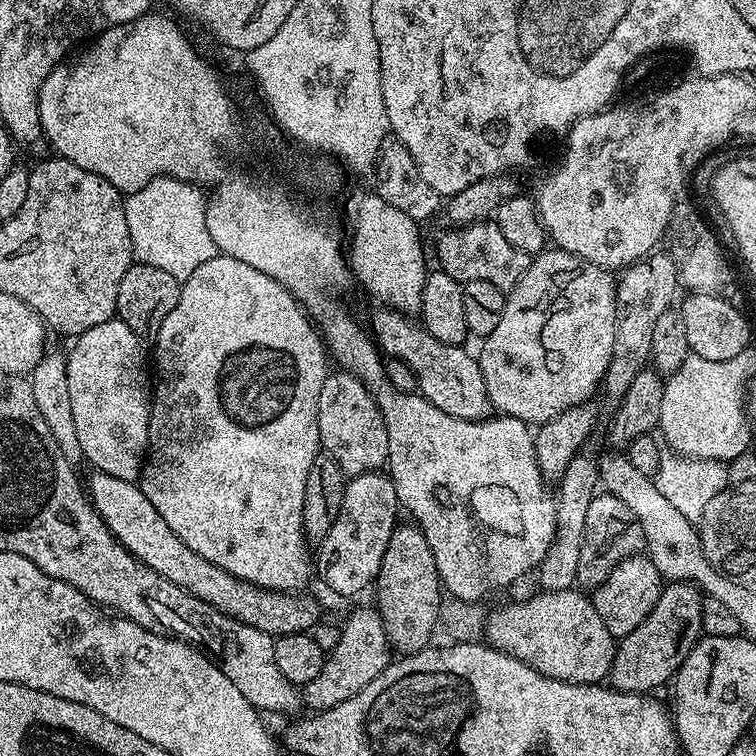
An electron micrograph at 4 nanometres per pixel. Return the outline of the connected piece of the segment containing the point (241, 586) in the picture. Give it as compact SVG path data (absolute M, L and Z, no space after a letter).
M98 471L91 475L86 480L88 498L110 534L135 560L162 574L162 578L174 582L174 586L194 594L194 598L202 598L202 602L214 606L214 610L222 610L222 614L246 626L254 626L273 638L291 632L308 632L321 619L319 606L304 596L308 594L285 594L260 588L242 578L234 578L234 574L226 574L226 570L214 566L214 562L206 562L202 554L194 554L194 550L190 550L190 546L162 522L162 514L154 510L150 498L142 494L137 481L114 478L114 474Z

